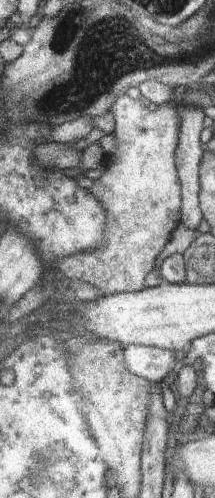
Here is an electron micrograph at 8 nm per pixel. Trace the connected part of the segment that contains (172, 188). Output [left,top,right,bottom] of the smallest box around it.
[58,95,183,296]

